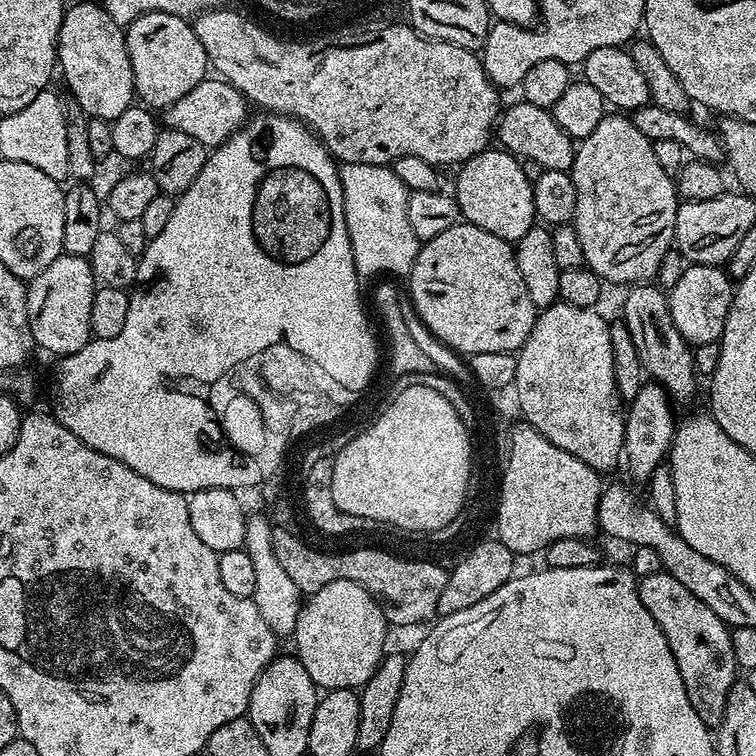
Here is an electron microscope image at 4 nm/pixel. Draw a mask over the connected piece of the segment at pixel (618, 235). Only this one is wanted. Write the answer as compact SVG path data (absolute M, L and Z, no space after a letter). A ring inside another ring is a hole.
M605 114L597 128L579 141L575 149L571 170L572 181L578 190L574 227L578 242L582 242L585 265L609 285L635 286L651 281L676 238L678 195L673 177L662 170L652 149L652 141L647 140L635 128L632 119L624 114Z

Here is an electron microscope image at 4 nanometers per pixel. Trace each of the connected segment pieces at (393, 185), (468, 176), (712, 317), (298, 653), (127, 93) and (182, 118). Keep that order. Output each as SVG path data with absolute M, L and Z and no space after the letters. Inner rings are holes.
M340 164L340 181L344 195L346 230L354 250L356 273L362 278L393 272L400 278L412 271L422 241L416 237L406 218L408 187L382 164Z
M485 150L459 165L454 195L461 217L482 230L490 230L498 238L515 242L534 226L534 194L532 181L522 174L520 160L503 150Z
M688 264L685 272L672 284L672 292L667 293L670 306L670 318L674 318L674 326L678 326L678 334L682 334L689 346L719 341L726 326L726 314L730 314L733 277L723 267L715 264Z
M330 582L330 586L322 586L322 590L311 593L301 603L298 614L298 626L294 633L296 649L294 655L306 666L306 674L315 682L317 689L331 690L333 688L350 688L359 690L374 674L380 661L386 655L384 643L388 640L390 625L384 617L384 609L380 602L372 597L358 582Z
M103 3L72 4L64 10L62 26L56 39L56 59L59 75L64 75L72 91L75 107L93 120L118 118L122 110L133 107L134 70L130 66L128 38L125 29L105 10Z
M206 78L201 84L194 86L190 94L178 98L178 102L163 109L162 124L165 128L182 130L182 134L198 138L198 142L202 142L205 148L215 150L227 142L239 128L244 127L250 116L248 108L250 109L249 101L244 99L244 95L234 85L227 80Z

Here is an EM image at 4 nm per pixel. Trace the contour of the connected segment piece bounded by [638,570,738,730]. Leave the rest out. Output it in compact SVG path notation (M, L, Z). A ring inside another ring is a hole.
M669 572L641 576L638 580L642 606L650 610L650 618L658 622L662 634L666 634L666 642L670 642L670 650L674 654L674 662L678 662L678 674L682 674L682 686L686 686L686 698L690 698L690 706L702 718L704 725L710 730L719 728L722 714L726 710L726 698L732 685L737 683L738 669L734 658L732 634L727 624L706 606L678 578Z

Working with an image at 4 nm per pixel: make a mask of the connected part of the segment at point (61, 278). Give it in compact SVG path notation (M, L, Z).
M61 254L54 262L50 262L50 266L46 266L46 270L42 270L42 274L27 281L26 287L28 325L37 349L45 348L53 352L53 357L59 358L82 350L82 346L93 339L90 302L94 302L98 285L85 257Z

